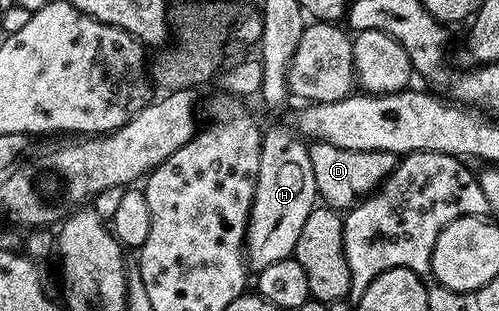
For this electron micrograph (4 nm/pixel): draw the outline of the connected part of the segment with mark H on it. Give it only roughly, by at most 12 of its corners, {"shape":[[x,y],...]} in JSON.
{"shape":[[267,128],[244,238],[256,273],[293,258],[318,205],[309,144]]}

